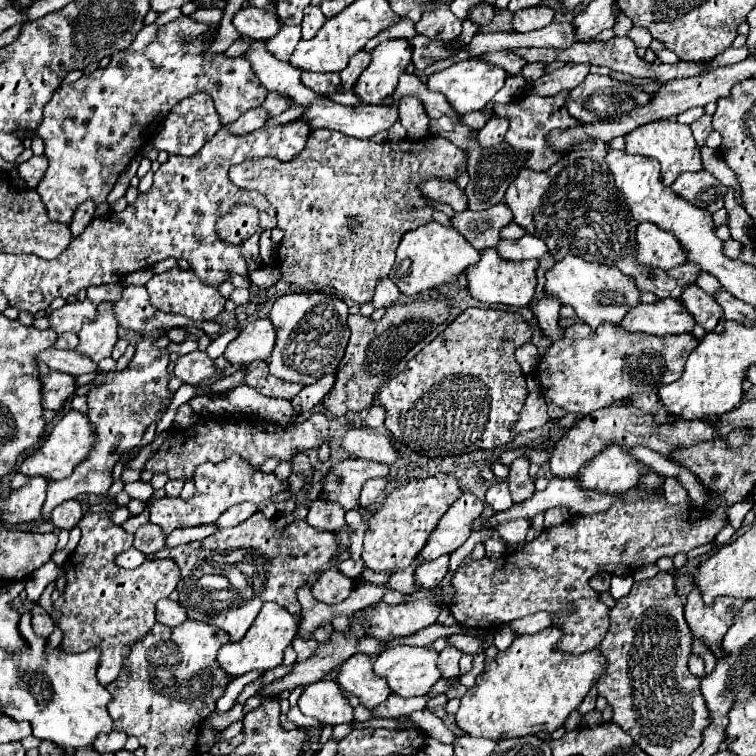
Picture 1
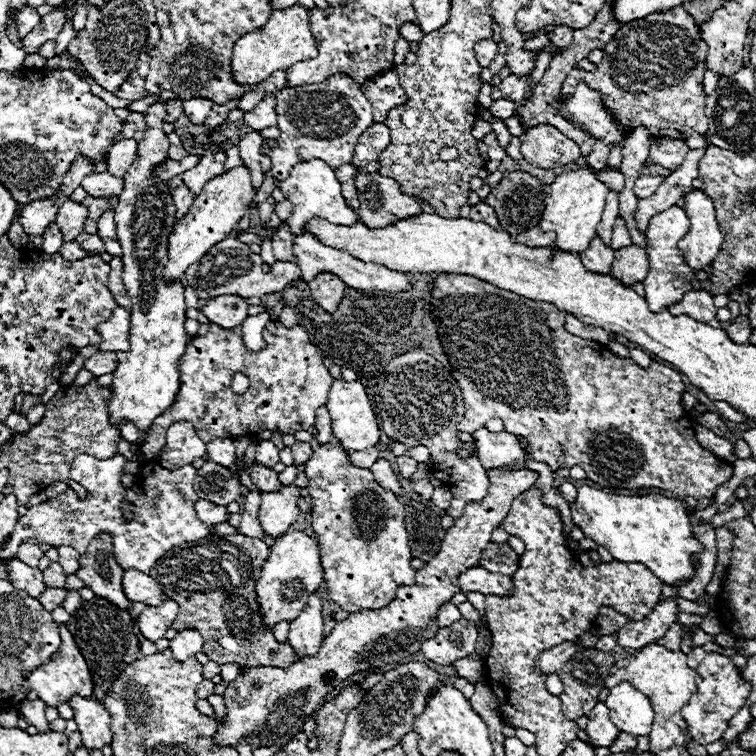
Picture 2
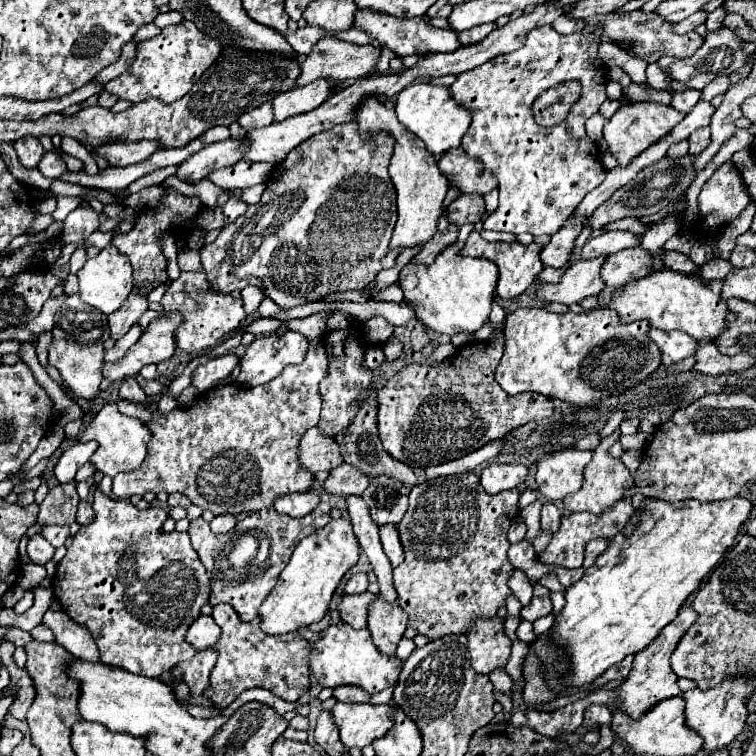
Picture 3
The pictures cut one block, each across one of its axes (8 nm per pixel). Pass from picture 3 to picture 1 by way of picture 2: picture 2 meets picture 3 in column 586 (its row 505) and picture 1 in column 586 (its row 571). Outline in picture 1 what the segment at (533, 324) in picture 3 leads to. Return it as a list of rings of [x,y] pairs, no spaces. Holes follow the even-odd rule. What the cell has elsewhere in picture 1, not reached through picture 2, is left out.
[[[602,322],[596,330],[586,332],[578,336],[572,328],[566,328],[562,338],[550,344],[556,350],[546,352],[538,362],[536,374],[542,394],[566,412],[590,414],[640,392],[658,392],[658,388],[682,376],[684,364],[698,344],[692,334],[650,336],[624,332],[610,322]]]

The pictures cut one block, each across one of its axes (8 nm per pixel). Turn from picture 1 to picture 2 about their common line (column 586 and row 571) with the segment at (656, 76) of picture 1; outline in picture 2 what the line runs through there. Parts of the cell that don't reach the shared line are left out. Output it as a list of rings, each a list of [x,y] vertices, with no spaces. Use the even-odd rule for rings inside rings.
[[[50,562],[44,570],[44,584],[46,588],[66,588],[66,574],[58,562]]]

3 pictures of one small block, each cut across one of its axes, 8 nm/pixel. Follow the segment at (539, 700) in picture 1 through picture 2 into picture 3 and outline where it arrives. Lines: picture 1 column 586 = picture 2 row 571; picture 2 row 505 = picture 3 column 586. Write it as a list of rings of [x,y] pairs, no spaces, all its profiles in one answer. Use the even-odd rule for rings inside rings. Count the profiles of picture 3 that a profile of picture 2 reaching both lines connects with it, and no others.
[[[746,498],[734,500],[682,500],[670,504],[666,500],[644,500],[638,508],[638,528],[630,536],[614,536],[608,550],[598,556],[596,564],[586,568],[584,578],[566,590],[566,606],[556,614],[554,638],[566,646],[572,656],[570,676],[564,680],[570,686],[582,686],[592,682],[612,664],[624,660],[628,654],[644,650],[660,630],[672,622],[684,604],[684,600],[700,586],[702,578],[724,556],[740,532],[740,526],[748,520],[754,504]]]

